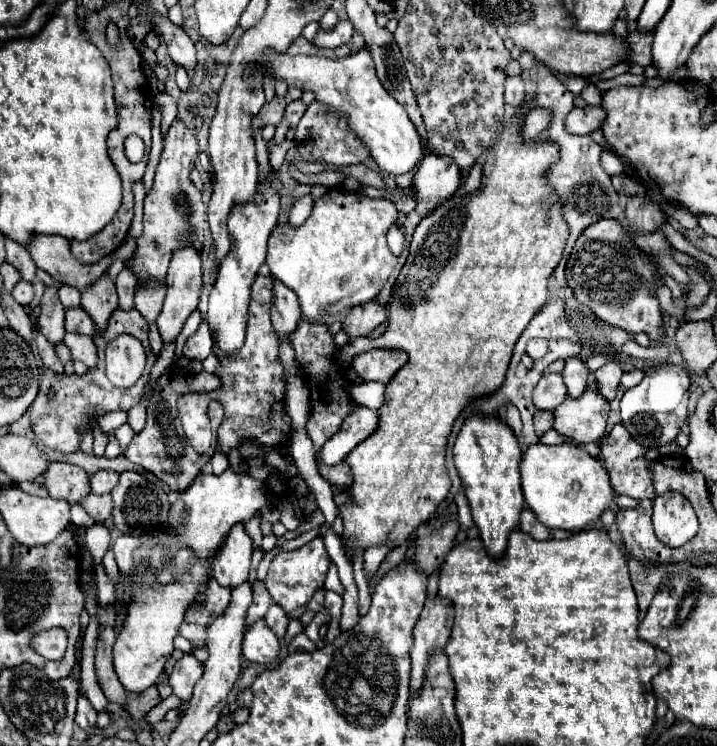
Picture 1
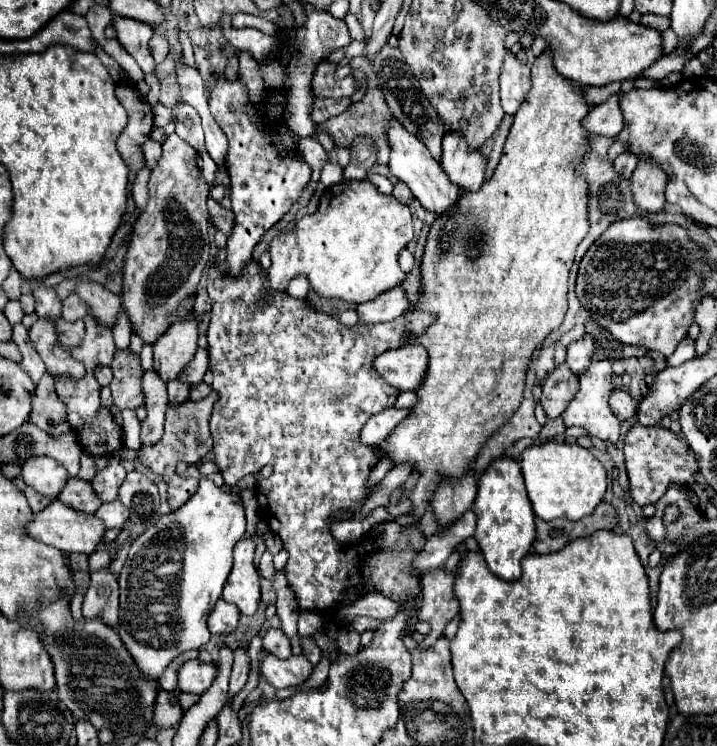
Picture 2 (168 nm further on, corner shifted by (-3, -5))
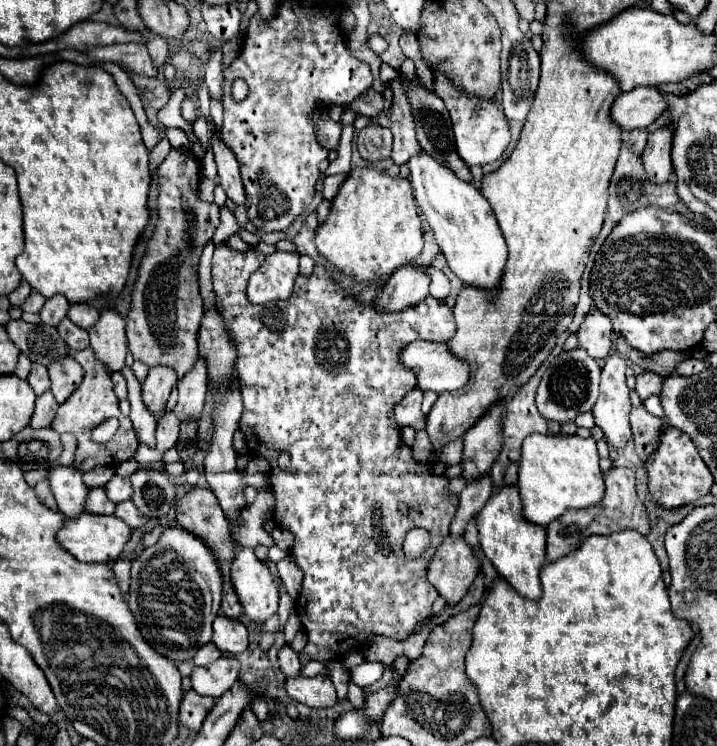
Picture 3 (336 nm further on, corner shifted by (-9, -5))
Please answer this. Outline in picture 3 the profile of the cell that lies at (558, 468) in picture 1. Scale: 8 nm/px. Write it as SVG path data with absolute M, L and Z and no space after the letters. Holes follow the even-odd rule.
M529 435L521 449L517 485L523 499L525 517L543 527L569 509L591 509L599 505L605 493L605 481L599 467L595 439L583 439L577 435Z

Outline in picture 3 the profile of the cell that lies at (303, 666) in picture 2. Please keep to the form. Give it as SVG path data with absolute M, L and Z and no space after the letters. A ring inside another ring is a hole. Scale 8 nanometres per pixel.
M303 675L287 677L285 689L287 689L291 699L301 701L303 705L315 707L315 709L333 707L335 701L337 701L335 687L333 687L331 679L323 677L323 675L317 675L317 677L303 677Z

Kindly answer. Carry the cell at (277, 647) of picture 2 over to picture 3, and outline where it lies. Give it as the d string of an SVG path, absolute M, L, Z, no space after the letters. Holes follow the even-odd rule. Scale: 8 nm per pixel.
M281 647L279 653L277 653L277 659L279 659L279 665L281 665L281 671L285 675L299 675L299 669L301 669L301 661L299 661L299 655L289 647Z

